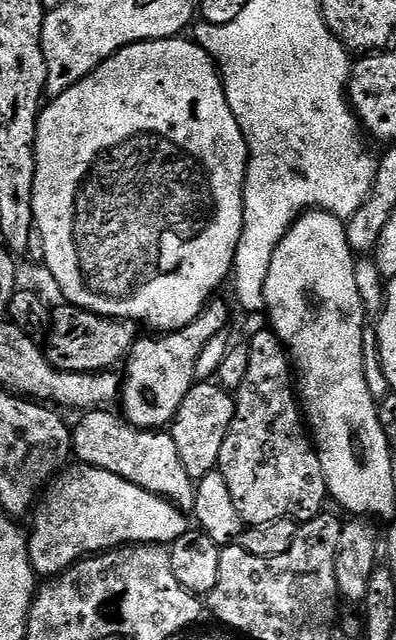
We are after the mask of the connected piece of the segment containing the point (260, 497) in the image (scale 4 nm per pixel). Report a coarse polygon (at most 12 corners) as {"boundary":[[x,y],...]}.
{"boundary":[[270,329],[217,469],[247,527],[324,514],[319,452]]}

